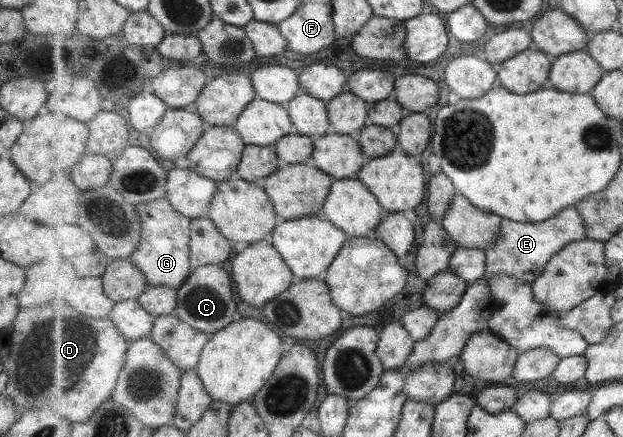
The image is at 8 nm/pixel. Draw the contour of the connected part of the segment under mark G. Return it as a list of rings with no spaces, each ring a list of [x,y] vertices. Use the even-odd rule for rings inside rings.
[[[167,198],[142,203],[136,205],[136,208],[141,220],[143,239],[130,259],[147,276],[150,286],[166,286],[178,290],[193,271],[191,219],[178,212]]]

